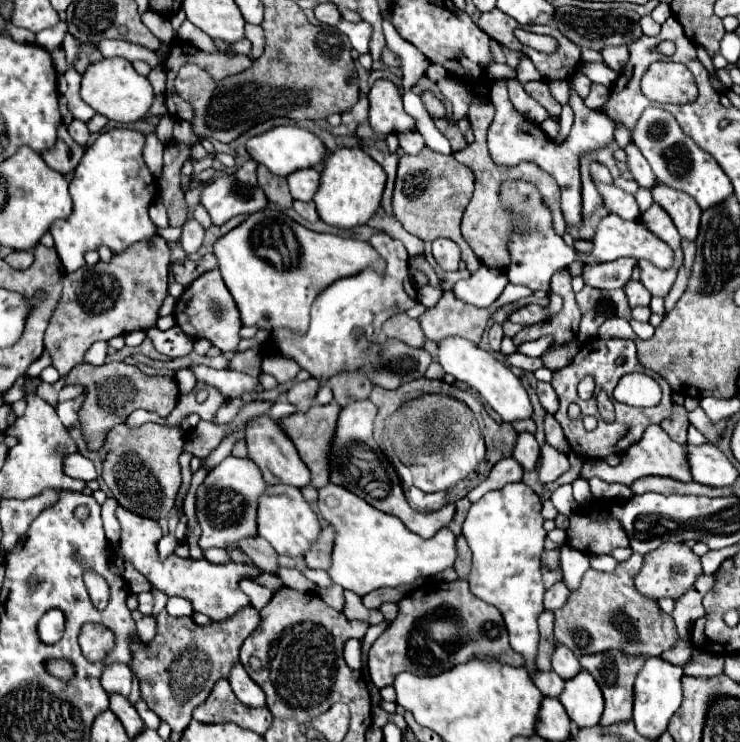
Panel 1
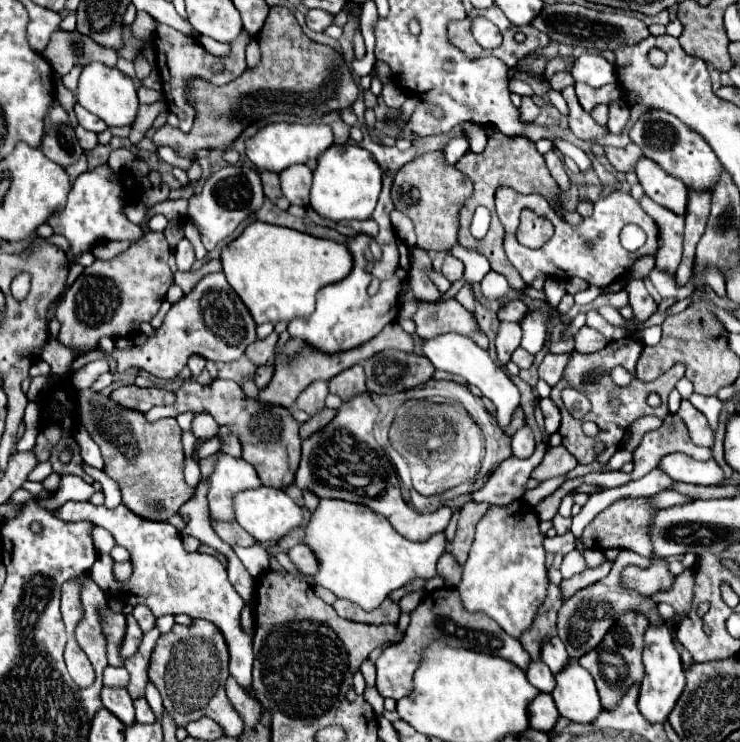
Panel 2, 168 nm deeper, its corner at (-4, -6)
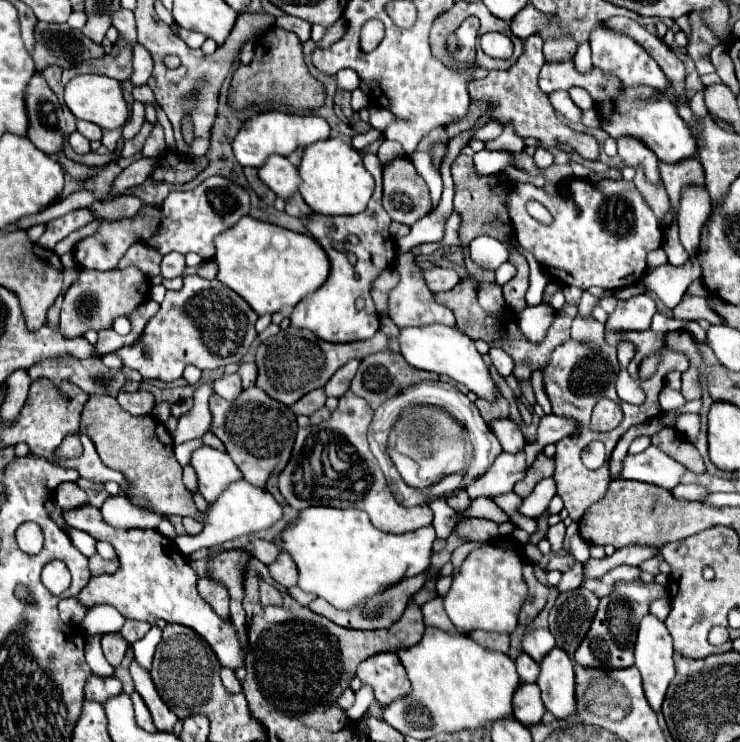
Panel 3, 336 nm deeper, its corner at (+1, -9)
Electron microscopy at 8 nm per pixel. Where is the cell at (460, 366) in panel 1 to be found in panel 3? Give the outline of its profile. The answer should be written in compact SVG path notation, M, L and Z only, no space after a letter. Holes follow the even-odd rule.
M430 325L430 327L406 327L400 331L400 349L404 359L416 367L416 369L424 369L424 371L434 371L438 375L448 375L450 379L466 385L470 391L474 391L480 399L494 403L500 395L498 385L494 383L482 355L478 353L478 349L474 347L474 341L452 327L446 325Z

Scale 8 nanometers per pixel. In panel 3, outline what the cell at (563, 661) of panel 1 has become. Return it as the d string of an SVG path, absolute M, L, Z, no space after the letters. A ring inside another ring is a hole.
M548 629L530 631L528 635L524 635L522 647L524 647L524 653L528 653L532 659L536 659L536 663L540 663L540 659L544 659L544 655L548 655L548 651L552 651L554 637Z

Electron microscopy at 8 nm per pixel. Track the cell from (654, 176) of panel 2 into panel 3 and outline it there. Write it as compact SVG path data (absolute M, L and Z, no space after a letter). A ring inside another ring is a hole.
M620 137L618 141L618 155L620 159L634 169L644 169L644 175L648 177L650 183L658 185L660 183L660 169L658 169L658 159L656 155L638 139L632 137Z

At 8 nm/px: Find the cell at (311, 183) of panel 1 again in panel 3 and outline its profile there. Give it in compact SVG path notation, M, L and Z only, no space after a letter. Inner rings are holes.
M272 155L260 169L260 179L284 201L290 201L294 193L298 193L300 187L300 175L298 169L280 155Z

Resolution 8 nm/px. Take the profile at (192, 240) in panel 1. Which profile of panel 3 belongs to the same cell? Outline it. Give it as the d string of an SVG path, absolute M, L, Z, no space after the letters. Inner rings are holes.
M172 251L168 255L164 255L162 259L162 275L166 279L174 279L174 277L180 277L186 269L186 263L184 263L184 255Z

